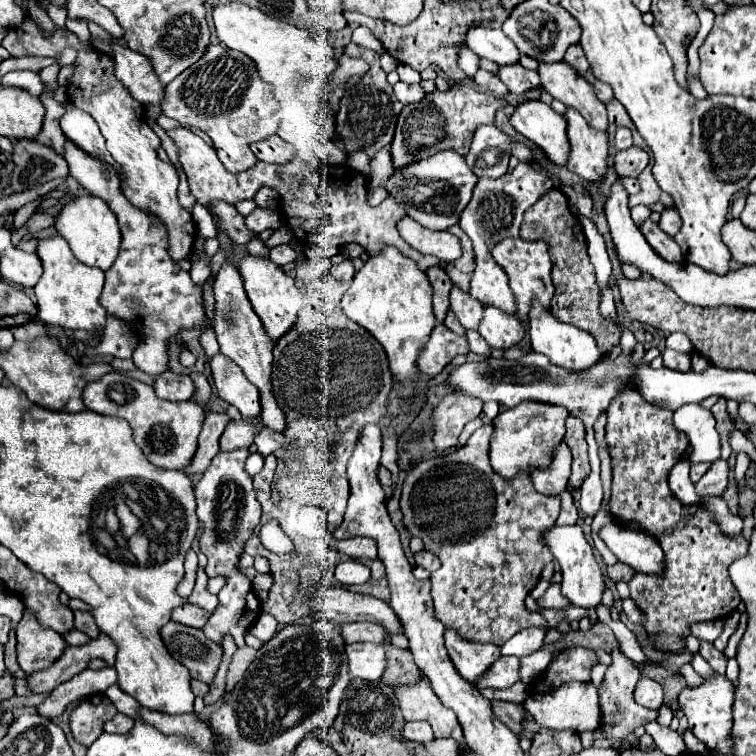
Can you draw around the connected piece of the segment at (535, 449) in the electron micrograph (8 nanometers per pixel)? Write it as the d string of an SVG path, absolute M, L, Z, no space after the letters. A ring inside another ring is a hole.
M522 402L520 406L508 408L494 420L494 434L490 438L490 464L506 480L516 478L516 474L534 470L546 470L552 464L554 448L564 438L564 422L568 410L562 406L548 406L540 402Z

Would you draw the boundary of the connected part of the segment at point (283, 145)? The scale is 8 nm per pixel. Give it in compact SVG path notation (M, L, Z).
M270 136L266 140L254 142L250 150L260 162L268 162L268 164L288 164L296 154L296 150L288 142L284 142L280 136Z

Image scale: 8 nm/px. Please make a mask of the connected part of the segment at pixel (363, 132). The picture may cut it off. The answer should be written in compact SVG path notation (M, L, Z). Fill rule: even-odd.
M350 42L344 48L344 54L346 56L362 56L368 62L370 70L360 78L360 82L356 82L354 86L350 86L344 92L340 110L336 114L336 134L338 134L338 140L344 144L346 154L352 154L352 150L364 150L372 160L378 150L390 146L394 128L396 128L396 118L402 110L402 102L396 100L392 86L386 80L386 72L380 68L380 56L376 52Z

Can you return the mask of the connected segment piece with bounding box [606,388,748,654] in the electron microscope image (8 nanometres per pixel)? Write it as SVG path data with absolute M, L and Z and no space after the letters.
M624 388L610 404L608 408L608 424L606 424L606 442L610 446L610 456L612 456L612 492L608 500L608 508L612 518L618 524L628 524L634 522L640 526L640 530L648 536L654 536L664 550L664 574L636 574L628 582L630 586L630 596L638 604L638 608L644 614L642 626L654 640L654 648L664 650L664 652L682 652L684 650L684 638L690 634L688 624L694 622L708 622L708 620L718 620L726 618L736 610L740 604L738 590L734 588L730 576L728 576L728 566L742 558L748 550L748 540L738 534L738 536L726 536L714 516L702 506L684 506L680 500L672 494L668 486L668 474L672 466L680 460L680 456L688 448L688 436L678 432L672 424L672 412L658 408L650 402L646 402L634 388Z

